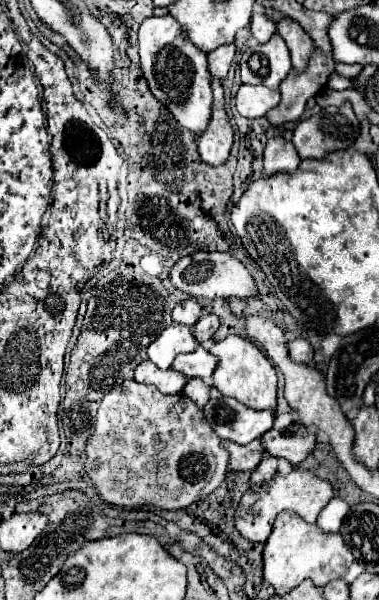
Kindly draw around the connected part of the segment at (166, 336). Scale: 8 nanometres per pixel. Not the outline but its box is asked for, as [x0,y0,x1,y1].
[146,324,198,370]

